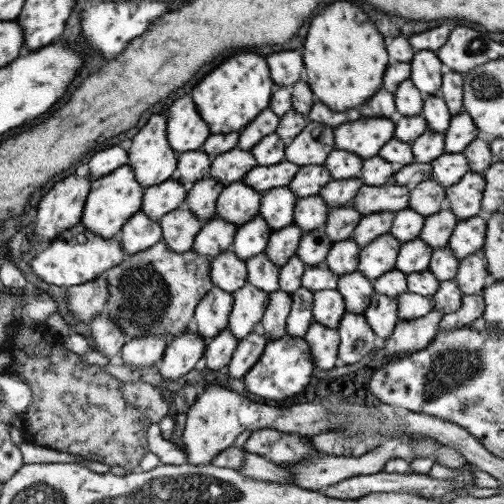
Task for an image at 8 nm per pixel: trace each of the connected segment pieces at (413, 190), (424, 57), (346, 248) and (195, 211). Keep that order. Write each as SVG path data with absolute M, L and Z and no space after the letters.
M430 178L420 184L409 187L408 192L408 208L424 218L436 214L445 205L445 188L439 187L433 180L430 180Z
M431 50L414 51L409 62L409 80L423 96L434 95L441 84L443 64Z
M347 238L341 242L333 242L323 262L327 271L337 277L354 272L357 267L360 248Z
M208 176L196 181L186 191L185 204L187 204L187 211L199 220L211 221L217 217L215 202L222 188L221 183Z

